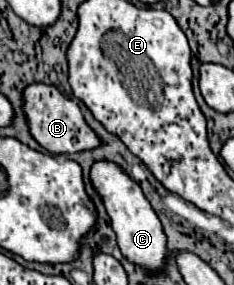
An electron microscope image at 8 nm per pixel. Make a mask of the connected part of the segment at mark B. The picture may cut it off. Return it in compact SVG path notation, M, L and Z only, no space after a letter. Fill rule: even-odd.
M29 84L23 90L23 112L29 124L31 136L53 154L71 154L79 150L91 150L99 144L95 132L85 124L79 106L63 96L55 86L49 84Z

